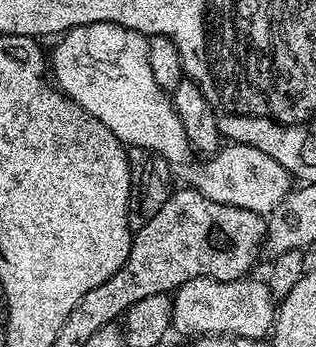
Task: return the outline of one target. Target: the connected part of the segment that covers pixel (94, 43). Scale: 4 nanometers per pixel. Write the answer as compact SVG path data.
M92 23L72 27L70 31L60 36L56 43L57 48L51 51L51 75L56 86L68 99L75 101L83 109L87 109L91 117L103 121L103 125L107 125L107 129L115 133L120 143L129 147L151 149L159 153L159 157L169 162L169 168L178 180L185 179L181 181L193 190L223 205L235 205L239 209L268 213L276 209L289 194L291 190L289 172L283 165L279 165L279 161L275 161L275 157L251 145L230 142L201 161L205 163L193 163L195 152L193 146L187 141L187 133L183 133L183 121L179 121L179 113L175 113L175 105L170 92L164 91L159 81L155 81L155 73L151 73L149 36L135 29L127 29L122 23Z

